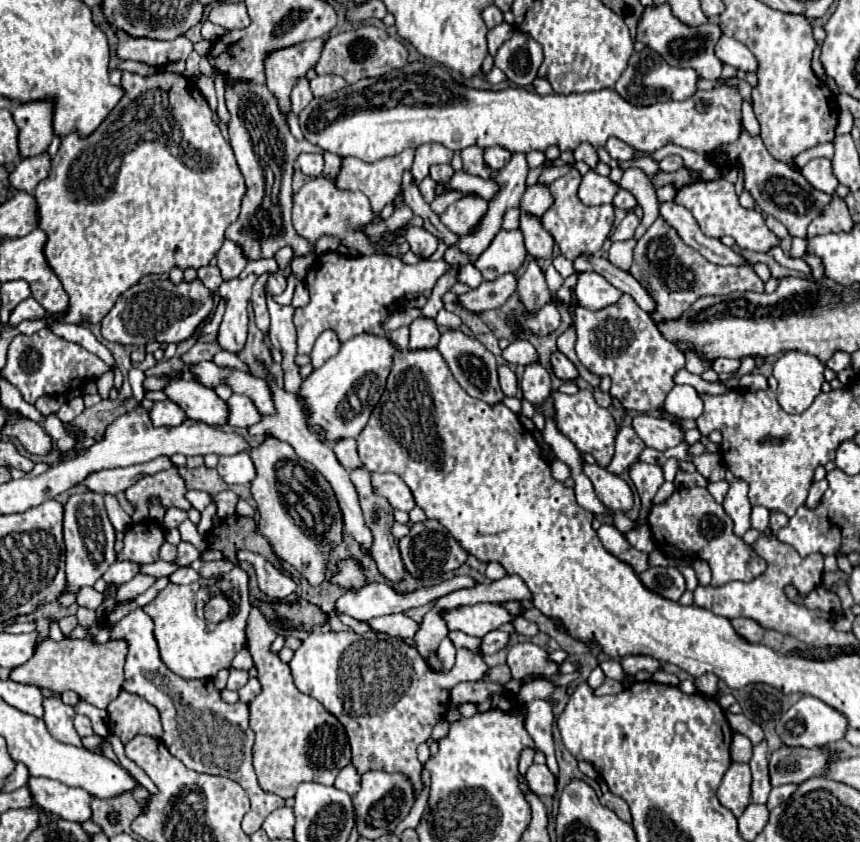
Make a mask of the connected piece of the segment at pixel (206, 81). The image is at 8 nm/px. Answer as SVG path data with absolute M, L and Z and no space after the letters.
M200 74L196 86L198 86L198 90L202 92L202 96L208 100L208 104L210 104L210 108L212 108L212 112L214 112L214 120L218 120L218 118L216 118L216 92L214 92L214 82L212 82L212 78Z

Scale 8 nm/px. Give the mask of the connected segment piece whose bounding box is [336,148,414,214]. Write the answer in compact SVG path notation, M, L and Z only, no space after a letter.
M404 150L394 158L382 158L374 164L366 164L358 158L344 158L344 166L336 180L338 188L362 190L372 204L372 210L380 210L394 200L400 192L402 172L412 166L414 150Z

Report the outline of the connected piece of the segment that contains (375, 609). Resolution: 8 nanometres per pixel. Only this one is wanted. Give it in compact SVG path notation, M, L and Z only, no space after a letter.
M454 576L452 580L446 580L442 584L436 584L436 586L430 586L430 588L420 588L412 594L396 594L388 584L366 584L364 588L360 588L358 592L346 592L344 596L340 596L336 600L336 608L344 614L350 614L352 618L356 620L362 620L362 622L370 622L372 618L380 618L380 616L386 616L386 614L396 614L396 612L406 612L408 608L414 608L414 606L424 606L428 602L432 602L434 598L440 598L452 590L458 590L458 588L470 588L474 586L476 580L472 580L470 576Z

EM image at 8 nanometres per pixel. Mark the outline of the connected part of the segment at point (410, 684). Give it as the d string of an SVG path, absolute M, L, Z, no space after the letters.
M316 628L300 644L290 660L292 678L296 688L312 698L316 698L330 714L334 714L346 728L352 746L352 764L358 774L368 770L404 772L412 782L416 794L420 792L420 772L422 764L418 760L416 748L432 736L432 728L448 712L450 688L464 680L480 680L480 674L464 674L464 648L456 654L456 664L448 674L436 672L422 660L416 648L404 644L400 638L392 638L382 632L334 632L330 628Z

